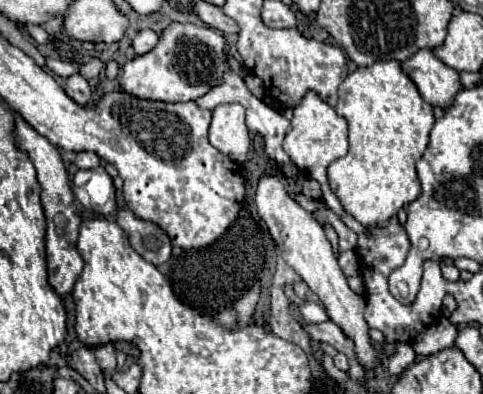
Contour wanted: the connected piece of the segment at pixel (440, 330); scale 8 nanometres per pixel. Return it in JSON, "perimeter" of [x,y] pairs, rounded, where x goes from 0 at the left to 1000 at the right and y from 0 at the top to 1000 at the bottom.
{"perimeter":[[[921,805],[901,815],[890,830],[867,848],[853,871],[863,901],[888,904],[940,876],[948,832]]]}

